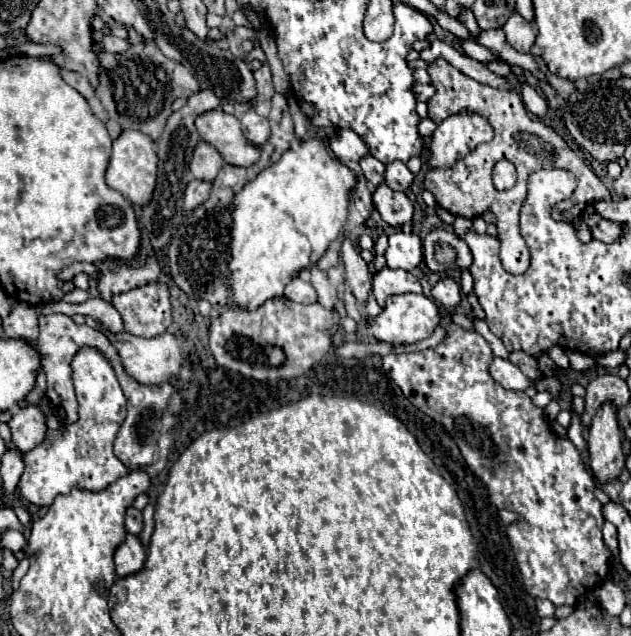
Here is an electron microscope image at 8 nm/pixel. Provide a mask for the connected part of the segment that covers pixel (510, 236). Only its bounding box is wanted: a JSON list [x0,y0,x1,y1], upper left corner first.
[425,58,611,274]

